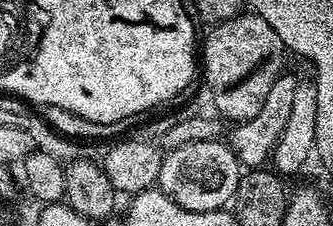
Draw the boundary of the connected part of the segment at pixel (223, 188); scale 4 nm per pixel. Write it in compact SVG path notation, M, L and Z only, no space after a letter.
M226 141L193 142L162 155L157 186L187 210L217 210L232 201L240 175L241 165Z

